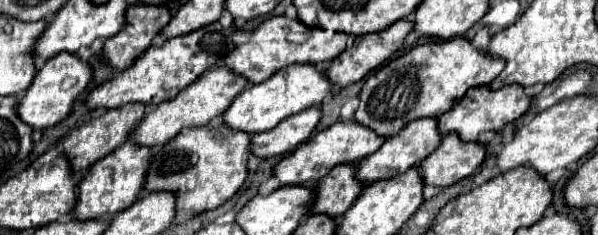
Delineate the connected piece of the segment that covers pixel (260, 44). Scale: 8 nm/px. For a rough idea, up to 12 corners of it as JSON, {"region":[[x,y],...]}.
{"region":[[274,16],[224,62],[252,84],[290,64],[320,64],[342,32]]}

